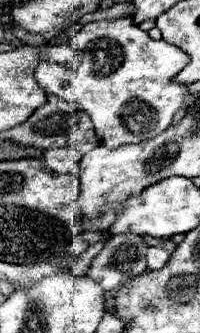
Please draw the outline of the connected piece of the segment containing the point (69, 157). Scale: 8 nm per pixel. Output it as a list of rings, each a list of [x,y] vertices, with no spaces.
[[[72,146],[44,150],[46,168],[50,168],[52,172],[58,172],[58,174],[66,174],[66,172],[78,174],[80,158],[82,158],[82,154],[76,148],[72,148]]]

